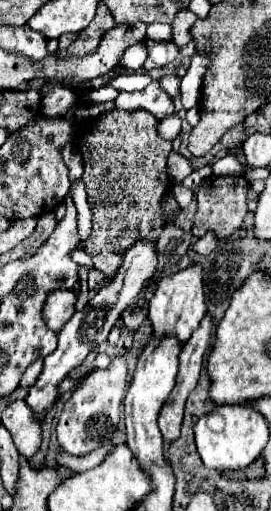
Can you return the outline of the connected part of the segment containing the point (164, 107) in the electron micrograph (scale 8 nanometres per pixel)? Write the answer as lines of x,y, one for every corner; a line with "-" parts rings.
156,80
148,84
142,92
120,92
120,96
114,102
116,102
116,108
152,112
158,120
174,112
172,98
166,94
166,90

